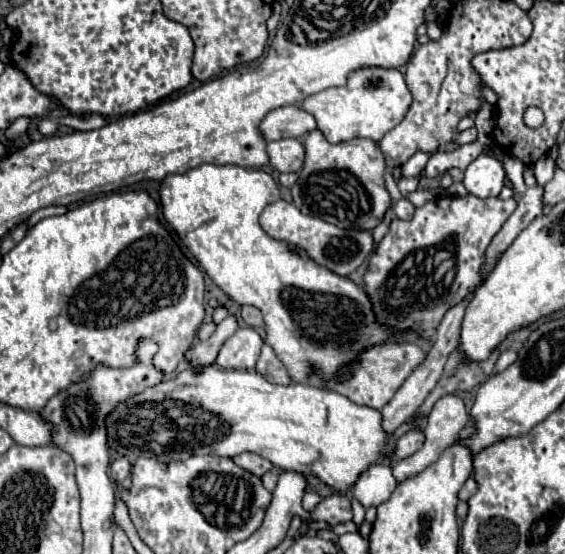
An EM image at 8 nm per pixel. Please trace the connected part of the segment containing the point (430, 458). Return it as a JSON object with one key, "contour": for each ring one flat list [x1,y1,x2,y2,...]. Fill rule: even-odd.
{"contour":[[444,395,442,399,438,399,426,419,426,427,424,427,426,441,422,449,392,465,392,473,396,481,414,477,420,471,424,471,430,463,434,463,438,455,456,441,466,421,468,421,468,411,460,397]]}

